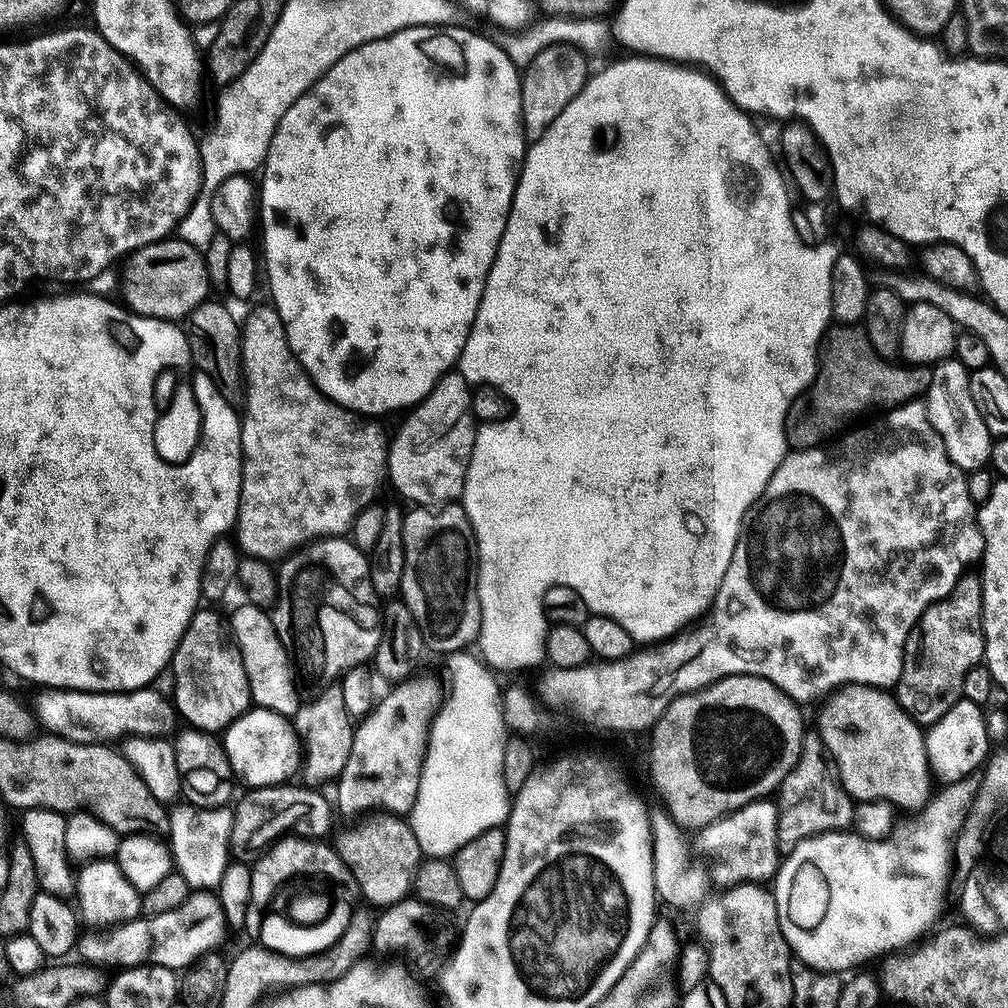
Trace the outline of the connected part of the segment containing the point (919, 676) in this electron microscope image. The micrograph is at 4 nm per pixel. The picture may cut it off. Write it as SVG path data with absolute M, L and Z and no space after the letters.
M965 574L938 602L920 615L919 625L912 629L904 647L902 674L894 695L902 710L915 717L921 726L931 726L950 706L962 699L962 678L966 670L984 658L984 619L982 618L982 586L979 575Z

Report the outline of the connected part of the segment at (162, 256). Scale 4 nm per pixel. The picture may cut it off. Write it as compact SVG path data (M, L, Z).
M165 238L135 248L123 257L123 264L124 269L120 268L118 272L118 296L131 311L140 316L180 322L209 299L210 281L204 253L185 240Z

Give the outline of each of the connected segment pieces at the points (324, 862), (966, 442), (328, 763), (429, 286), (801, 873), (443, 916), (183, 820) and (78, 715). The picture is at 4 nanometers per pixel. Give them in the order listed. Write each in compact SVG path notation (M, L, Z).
M288 834L283 838L277 839L259 857L261 860L257 864L253 863L251 865L252 877L250 878L246 928L247 931L252 931L252 934L259 933L262 913L268 908L266 906L271 902L272 895L287 880L292 880L295 876L325 876L326 879L333 880L338 887L345 888L345 893L351 894L350 892L355 893L357 891L354 874L348 869L346 862L342 862L342 858L336 853L336 849L331 843L325 842L320 838L309 838L307 835L305 835L306 837L300 835L304 834Z
M949 358L941 360L931 371L932 381L926 393L928 417L946 446L946 454L950 454L952 461L966 474L985 467L992 459L994 438L990 430L986 430L982 414L978 414L974 398L970 398L970 370L962 361Z
M339 683L329 684L320 692L311 697L312 701L301 703L300 709L294 717L294 727L297 736L300 737L302 745L302 776L305 776L307 783L312 786L324 786L329 782L335 781L339 777L340 771L346 766L346 758L350 758L350 746L354 746L354 717L346 710L346 701L342 699L342 690Z
M418 26L418 27L417 27L417 28L407 28L407 29L406 29L406 30L402 30L402 31L401 31L401 32L395 32L395 33L394 33L394 34L390 34L390 35L389 35L389 36L387 36L387 37L386 37L386 38L378 38L378 39L377 39L377 40L375 40L375 41L374 41L374 42L366 42L366 43L365 43L365 44L363 44L363 45L362 45L362 46L358 46L358 47L357 47L357 48L355 48L355 49L354 49L354 50L350 50L350 51L349 51L349 52L347 52L347 54L346 54L346 55L345 55L345 56L343 56L343 57L342 57L342 59L341 59L341 60L339 60L339 61L338 61L338 62L334 62L334 66L330 66L330 70L326 70L326 74L322 74L322 78L318 78L318 82L314 82L314 86L310 86L310 90L306 90L306 94L302 94L302 98L298 98L298 102L294 102L294 106L290 106L290 110L286 110L286 114L282 114L282 122L278 122L278 130L274 130L274 138L270 138L270 150L269 150L269 151L268 151L268 153L267 153L267 154L266 154L266 158L265 158L265 159L264 159L264 166L263 166L263 169L262 169L262 175L264 175L264 177L262 177L262 178L261 178L261 180L258 180L258 228L259 228L259 231L261 231L261 230L262 230L262 231L264 231L264 252L263 252L263 248L262 248L262 268L263 268L263 271L264 271L264 272L265 272L265 273L266 273L266 280L267 280L267 276L268 276L268 292L269 292L269 294L270 294L270 295L272 295L272 297L270 297L270 303L271 303L271 305L272 305L272 307L273 307L273 308L275 308L275 309L276 309L276 312L277 312L277 314L278 314L278 315L280 315L280 317L281 317L281 318L282 318L282 322L283 322L283 323L284 323L284 329L285 329L285 330L286 330L286 338L287 338L287 339L288 339L288 345L289 345L289 346L290 346L290 350L291 350L291 351L292 351L292 353L294 353L294 355L296 355L296 357L297 357L297 358L298 358L298 362L299 362L299 363L300 363L300 364L301 364L301 365L302 365L302 367L303 367L303 368L304 368L304 369L305 369L305 370L306 370L306 374L307 374L307 375L308 375L308 377L310 377L310 378L311 378L311 379L312 379L312 380L313 380L313 382L315 382L315 383L316 383L316 385L317 385L317 386L318 386L318 390L319 390L319 391L320 391L320 392L321 392L321 393L322 393L322 394L323 394L323 396L328 396L328 397L330 397L330 399L331 399L331 400L332 400L332 401L333 401L333 402L335 402L335 404L341 404L341 405L342 405L342 407L344 407L344 408L348 408L348 409L350 409L350 411L352 411L352 412L354 412L354 413L357 413L357 414L359 414L359 415L361 415L361 416L363 416L363 417L365 417L365 418L384 418L384 415L386 415L386 414L387 414L387 412L400 412L400 411L401 411L401 412L400 412L400 413L403 413L403 412L404 412L404 411L405 411L405 410L411 410L411 409L413 409L413 408L415 408L415 407L416 407L416 405L417 405L417 404L420 404L420 403L421 403L421 402L423 402L423 401L424 401L424 399L425 399L425 398L426 398L426 394L430 394L430 390L434 390L434 386L435 386L435 385L436 385L436 383L437 383L437 382L438 382L438 381L439 381L439 380L440 380L440 379L441 379L441 378L442 378L442 377L444 377L444 375L446 375L446 374L447 374L447 372L451 372L451 371L453 371L453 368L454 368L454 365L455 365L455 364L456 364L456 363L457 363L457 361L459 361L459 359L460 359L460 355L461 355L461 354L462 354L462 346L466 346L466 338L467 338L467 337L468 337L468 335L469 335L469 334L470 334L470 330L471 330L471 329L472 329L472 327L473 327L473 326L474 326L474 318L475 318L475 317L476 317L476 315L477 315L477 314L478 314L478 306L479 306L479 305L480 305L480 303L481 303L481 302L482 302L482 298L483 298L483 297L484 297L484 287L485 287L485 286L486 286L486 278L487 278L487 277L488 277L488 275L489 275L489 274L490 274L490 266L491 266L491 265L492 265L492 263L493 263L493 262L494 262L494 258L495 258L495 257L496 257L496 255L497 255L497 254L498 254L498 242L502 242L502 230L506 230L506 222L507 222L507 221L508 221L508 215L509 215L509 214L510 214L510 210L511 210L511 209L512 209L512 199L513 199L513 198L514 198L514 194L515 194L515 193L516 193L516 183L517 183L517 182L518 182L518 178L519 178L519 177L520 177L520 167L522 167L522 165L523 165L523 164L524 164L524 154L525 154L525 151L526 151L526 141L525 141L525 139L524 139L524 127L523 127L523 126L522 126L522 94L521 94L521 93L520 93L520 78L521 78L521 75L522 75L522 72L521 72L521 69L519 69L519 68L517 68L517 67L516 67L516 64L515 64L515 63L514 63L514 62L510 62L510 58L509 58L509 57L508 57L508 56L507 56L507 55L506 55L506 53L505 53L505 52L504 52L504 51L503 51L503 50L501 50L501 48L500 48L500 45L499 45L499 43L497 43L497 41L496 41L496 40L495 40L495 39L492 39L492 40L487 40L487 38L486 38L486 37L484 37L484 36L483 36L483 34L482 34L482 33L480 33L480 32L471 32L471 30L470 30L470 29L468 29L468 26L453 26L453 27L450 27L450 28L431 28L431 27L430 27L430 26Z
M976 774L962 778L953 784L944 784L941 787L941 792L938 793L937 791L928 800L927 804L911 817L913 820L901 819L883 840L868 840L855 830L824 832L820 836L811 836L802 841L794 851L787 853L783 857L782 863L774 877L774 885L776 884L774 895L776 905L778 906L778 922L782 926L782 934L786 938L788 947L792 950L793 957L799 963L806 964L810 968L816 968L819 972L844 974L849 970L856 970L861 966L867 965L864 963L867 960L874 959L875 956L880 958L885 954L892 954L897 950L907 949L909 946L915 945L921 938L927 937L937 927L936 919L939 918L940 911L944 908L944 899L948 896L948 879L952 880L954 876L953 845L956 842L960 828L964 826L964 817L969 812L969 808L976 796L976 791L979 789L979 784L980 776Z
M405 898L397 904L389 904L381 912L384 913L377 918L376 929L372 932L373 946L380 952L408 952L409 958L417 960L426 971L432 974L439 973L450 955L450 949L458 940L457 929L452 929L452 924L448 921L449 913L415 898Z
M178 802L169 809L168 845L172 851L175 871L186 879L189 889L195 891L217 889L223 872L230 863L229 836L233 828L233 814L234 810L227 805L202 808L196 804Z
M149 686L132 692L75 692L72 688L44 688L37 691L40 693L34 703L34 715L45 733L79 744L116 742L112 740L119 741L124 735L164 738L177 727L178 713L173 701L154 689Z

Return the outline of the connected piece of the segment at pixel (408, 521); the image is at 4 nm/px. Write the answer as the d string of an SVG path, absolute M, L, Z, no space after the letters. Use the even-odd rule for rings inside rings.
M453 502L443 506L416 506L404 512L404 553L406 562L402 570L402 582L400 583L399 595L405 606L409 608L410 613L414 616L414 622L417 623L418 630L421 631L421 638L424 639L424 647L429 653L444 652L443 654L456 654L467 644L475 645L480 635L480 599L478 598L478 586L476 585L476 535L472 529L472 523L463 507L459 503Z

